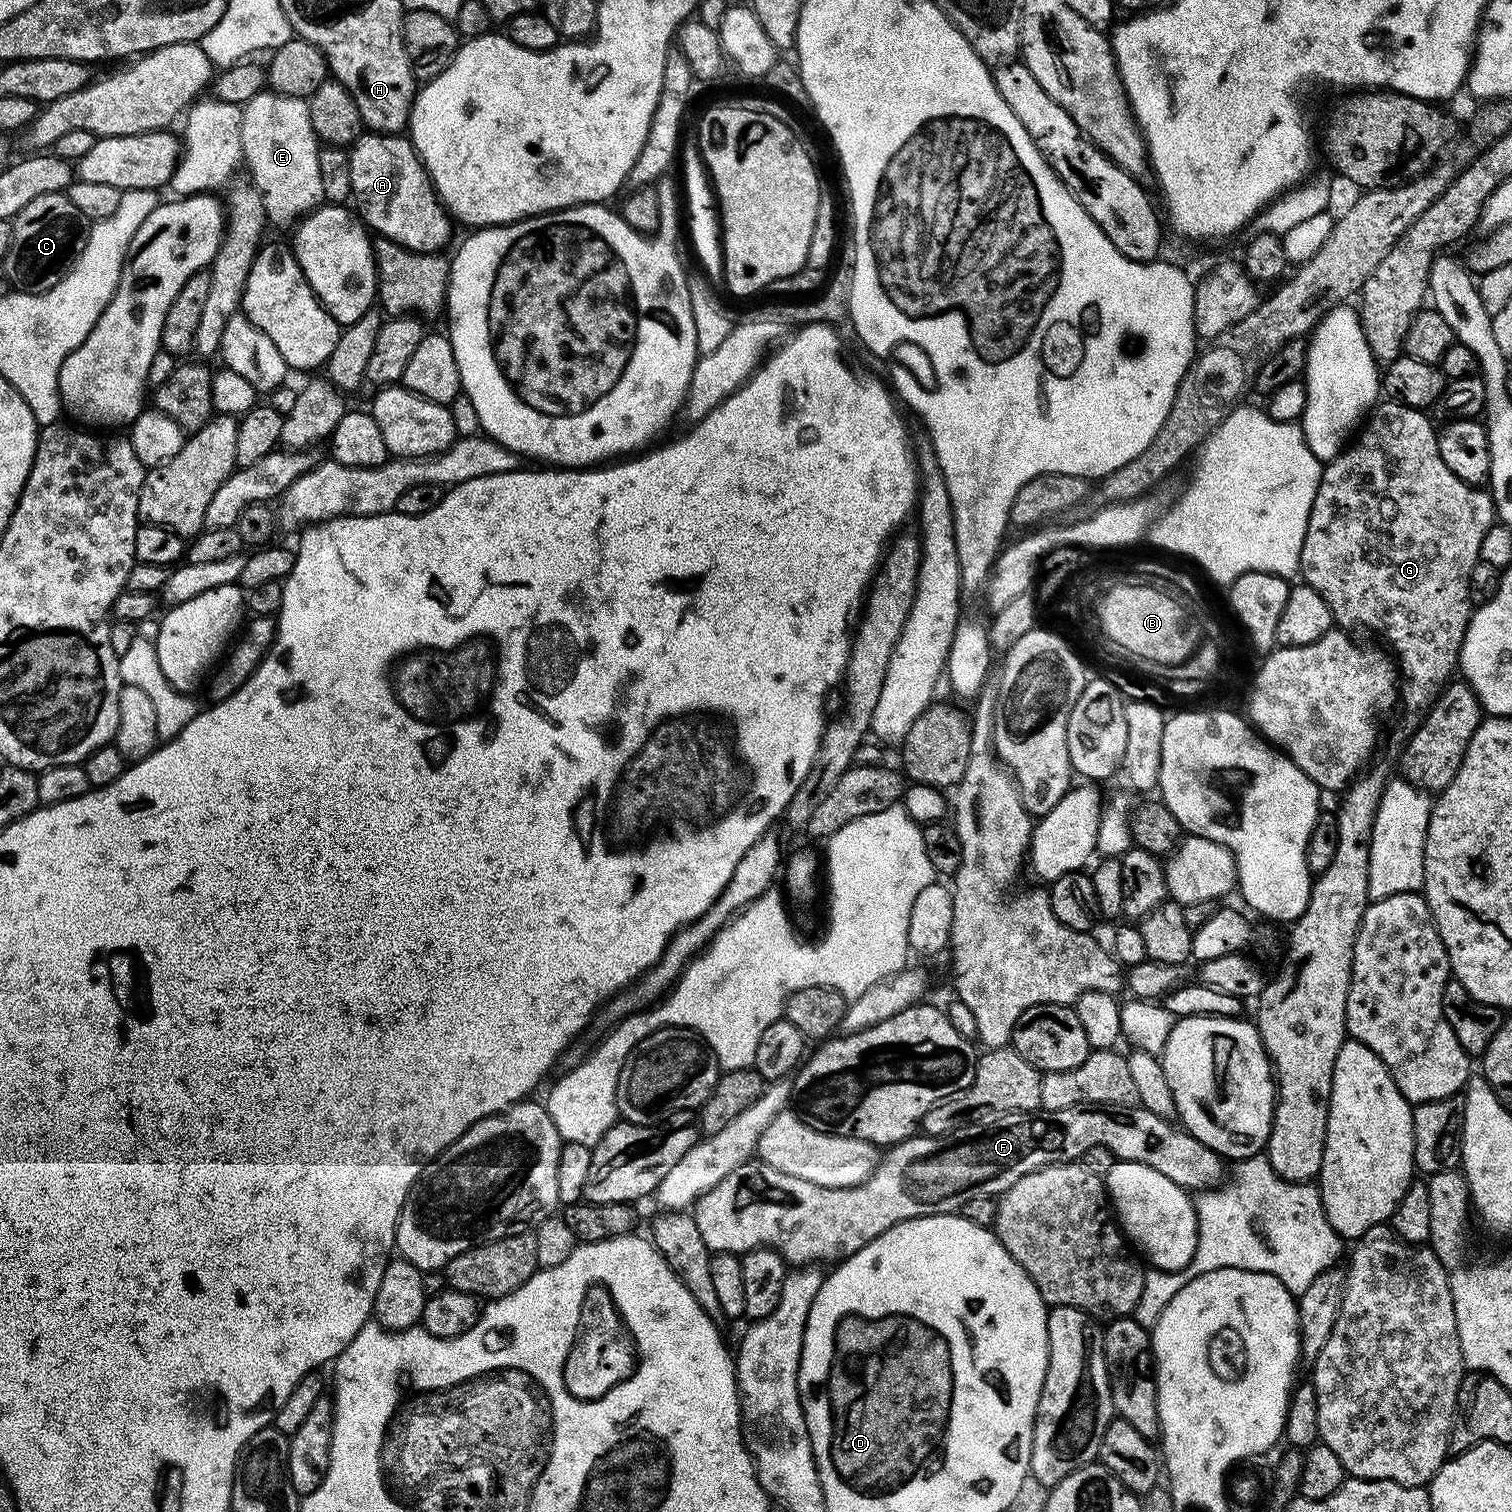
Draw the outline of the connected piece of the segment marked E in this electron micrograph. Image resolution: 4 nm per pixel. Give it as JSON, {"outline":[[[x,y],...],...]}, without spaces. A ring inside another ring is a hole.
{"outline":[[[263,90],[243,105],[238,120],[242,160],[248,163],[251,183],[260,192],[269,225],[291,229],[309,212],[321,207],[320,152],[314,139],[307,99]]]}

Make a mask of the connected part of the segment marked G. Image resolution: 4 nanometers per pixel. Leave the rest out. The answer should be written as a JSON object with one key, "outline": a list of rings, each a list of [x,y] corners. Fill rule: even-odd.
{"outline":[[[1380,402],[1375,405],[1374,411],[1363,425],[1364,433],[1360,437],[1359,435],[1355,437],[1356,445],[1352,444],[1331,463],[1323,465],[1320,485],[1314,494],[1314,502],[1306,526],[1306,538],[1302,542],[1299,575],[1303,583],[1318,590],[1318,594],[1322,594],[1322,598],[1332,607],[1333,617],[1341,625],[1361,624],[1362,627],[1373,628],[1376,632],[1384,632],[1388,628],[1388,640],[1393,648],[1391,651],[1398,657],[1398,668],[1403,679],[1405,676],[1416,688],[1432,688],[1435,684],[1443,685],[1453,675],[1451,672],[1454,672],[1460,659],[1464,632],[1468,628],[1468,622],[1472,619],[1474,611],[1474,603],[1472,604],[1471,600],[1472,571],[1475,570],[1476,564],[1481,563],[1482,538],[1486,538],[1486,534],[1494,523],[1494,505],[1491,491],[1468,484],[1462,478],[1456,477],[1454,471],[1446,466],[1439,454],[1437,429],[1432,429],[1432,424],[1424,417],[1427,415],[1423,411],[1406,410],[1403,404],[1395,402],[1387,403]]]}

